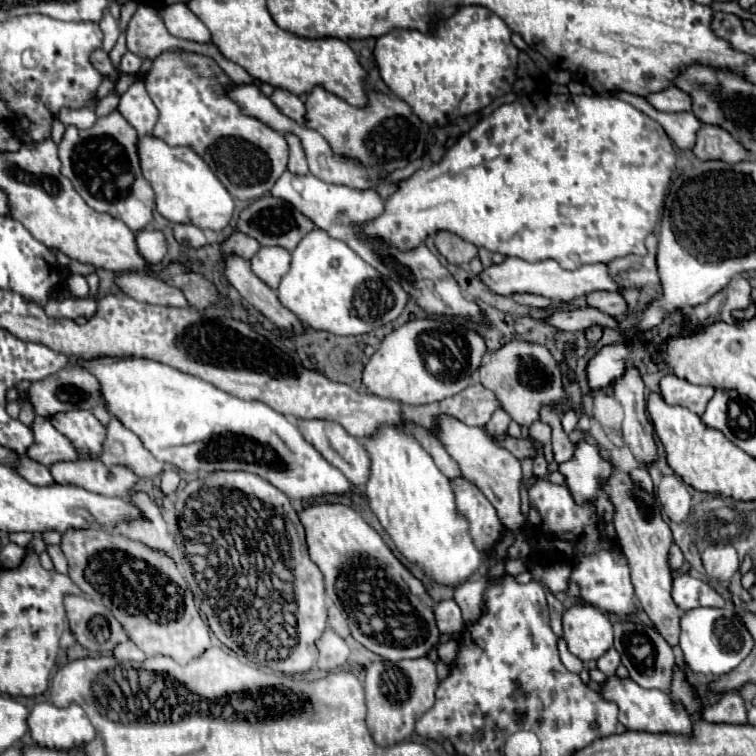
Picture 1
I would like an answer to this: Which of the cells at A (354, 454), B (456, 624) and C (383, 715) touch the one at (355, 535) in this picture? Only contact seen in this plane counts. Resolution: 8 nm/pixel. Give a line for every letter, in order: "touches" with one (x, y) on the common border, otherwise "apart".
A: apart
B: touches (434, 620)
C: touches (403, 659)

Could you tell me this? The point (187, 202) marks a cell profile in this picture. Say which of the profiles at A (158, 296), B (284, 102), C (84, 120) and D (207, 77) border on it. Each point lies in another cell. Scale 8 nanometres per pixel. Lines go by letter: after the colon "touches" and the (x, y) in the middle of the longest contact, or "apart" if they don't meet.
A: apart
B: apart
C: apart
D: touches (202, 159)

